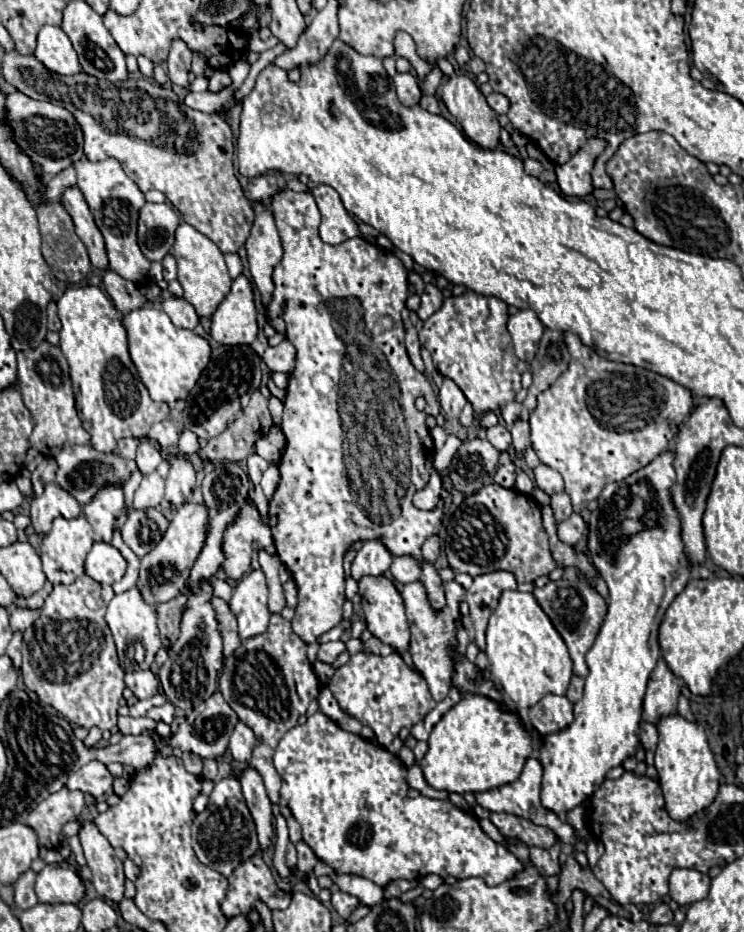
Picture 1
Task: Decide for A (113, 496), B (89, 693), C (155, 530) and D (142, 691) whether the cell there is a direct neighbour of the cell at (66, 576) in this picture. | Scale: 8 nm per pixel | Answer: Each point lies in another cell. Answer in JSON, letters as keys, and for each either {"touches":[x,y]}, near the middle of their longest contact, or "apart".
{"A":{"touches":[90,525]},"B":{"touches":[69,583]},"C":"apart","D":"apart"}

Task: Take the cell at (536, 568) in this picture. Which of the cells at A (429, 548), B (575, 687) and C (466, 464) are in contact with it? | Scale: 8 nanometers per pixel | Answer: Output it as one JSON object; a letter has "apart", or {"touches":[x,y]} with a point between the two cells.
{"A":{"touches":[442,547]},"B":"apart","C":{"touches":[479,489]}}

